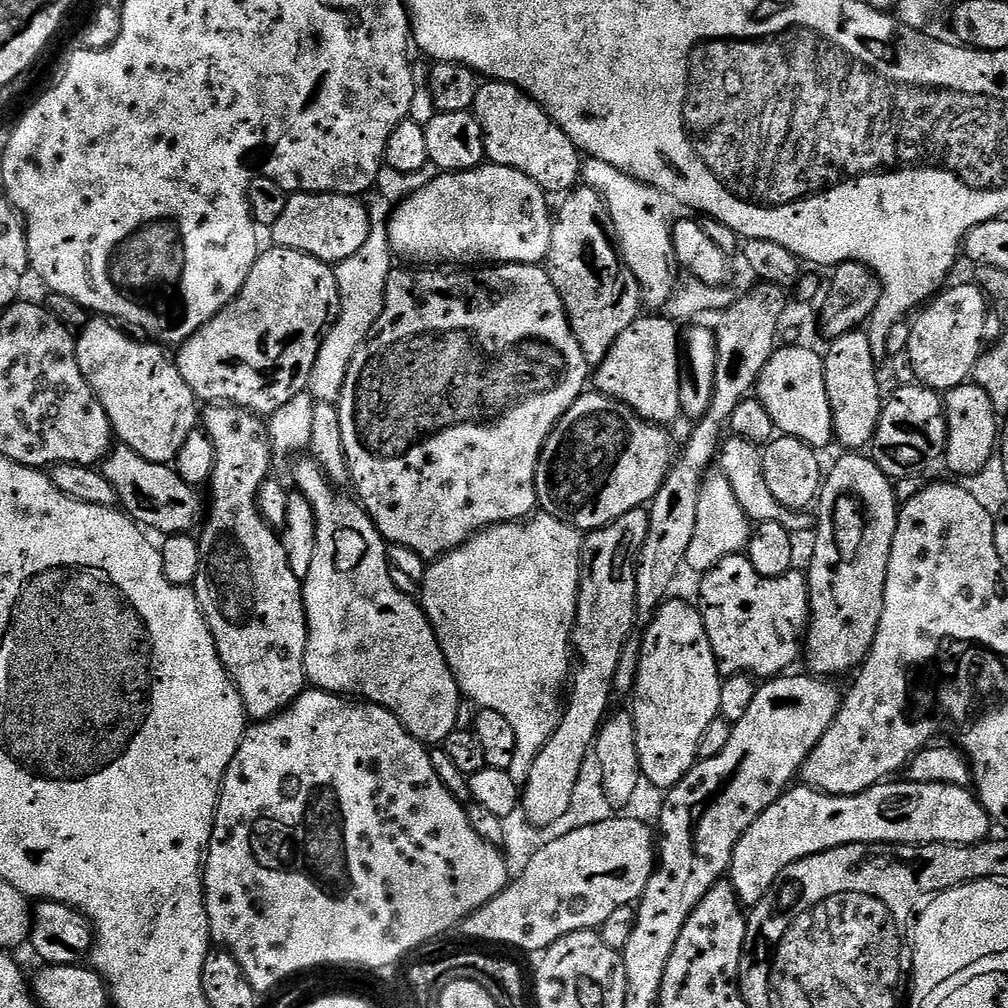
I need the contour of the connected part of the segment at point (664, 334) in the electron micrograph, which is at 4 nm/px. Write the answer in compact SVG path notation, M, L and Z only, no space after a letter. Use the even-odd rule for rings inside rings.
M648 314L635 320L604 355L604 361L594 372L594 384L603 395L631 408L649 424L668 426L671 420L681 419L680 385L682 383L682 340L676 337L677 325L660 314Z

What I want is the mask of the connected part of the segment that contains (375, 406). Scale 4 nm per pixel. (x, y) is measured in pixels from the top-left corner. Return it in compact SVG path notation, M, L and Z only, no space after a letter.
M497 264L480 266L475 270L436 271L428 266L404 267L408 268L390 273L388 284L383 285L384 312L376 319L368 339L360 345L350 362L338 407L342 446L348 459L351 483L356 483L355 495L359 503L389 545L409 548L423 556L425 561L432 562L455 548L461 548L485 528L524 522L537 511L536 467L540 464L540 451L556 423L571 410L572 403L584 395L584 383L590 380L590 365L574 338L568 315L564 313L564 303L548 277L547 267L540 264Z

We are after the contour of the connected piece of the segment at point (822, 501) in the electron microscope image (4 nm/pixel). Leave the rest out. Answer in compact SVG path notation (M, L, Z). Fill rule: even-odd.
M844 454L836 461L831 473L826 476L822 487L819 491L818 507L820 506L820 520L815 525L816 545L812 548L812 565L806 571L806 579L808 581L808 596L812 600L812 614L810 623L806 633L806 664L813 668L811 671L820 678L836 678L832 676L840 676L843 672L859 669L864 661L868 658L868 653L872 651L872 644L876 641L876 631L880 625L882 618L882 610L884 609L884 587L886 586L886 574L888 573L888 563L890 562L890 550L894 542L894 534L896 533L896 518L898 515L898 501L893 481L880 469L875 460L864 454Z

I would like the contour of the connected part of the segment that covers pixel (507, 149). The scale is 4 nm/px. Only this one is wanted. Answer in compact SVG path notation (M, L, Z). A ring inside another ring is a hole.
M501 80L481 83L476 92L474 115L482 126L484 150L491 163L526 174L549 194L568 194L577 187L582 176L580 149L549 118L546 109L531 100L518 86Z

